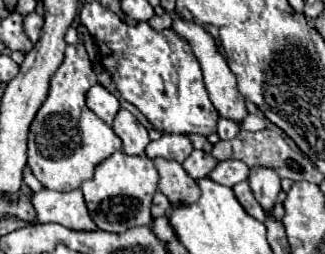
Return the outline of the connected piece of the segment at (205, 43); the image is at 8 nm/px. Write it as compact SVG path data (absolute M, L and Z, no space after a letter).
M175 19L173 25L171 25L171 29L173 29L175 33L179 33L183 39L187 39L189 45L193 47L193 53L195 53L195 57L199 59L201 69L203 69L203 77L205 77L205 85L207 85L207 91L209 91L209 99L211 99L213 107L217 109L219 117L231 119L231 121L235 121L235 123L243 123L243 119L247 117L245 99L243 99L243 95L241 95L239 89L237 89L237 79L235 79L235 75L231 73L231 69L227 67L227 61L225 61L223 55L217 51L217 45L215 45L213 37L211 37L207 31L199 29L197 23L191 23L191 21L185 21L185 19Z

